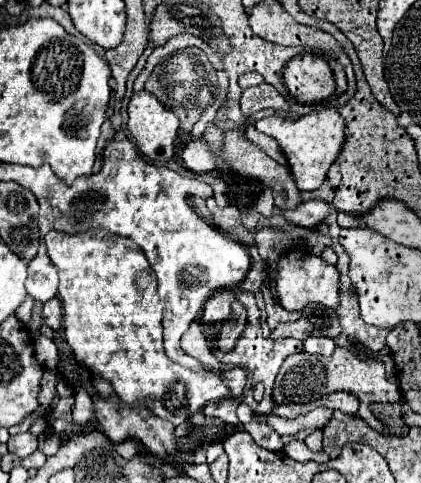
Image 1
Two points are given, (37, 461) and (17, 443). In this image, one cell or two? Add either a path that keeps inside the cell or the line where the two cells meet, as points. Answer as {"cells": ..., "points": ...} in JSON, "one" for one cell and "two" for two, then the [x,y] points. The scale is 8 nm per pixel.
{"cells":"two","points":[[17,459],[27,457],[28,455],[34,453],[34,451],[38,450]]}

